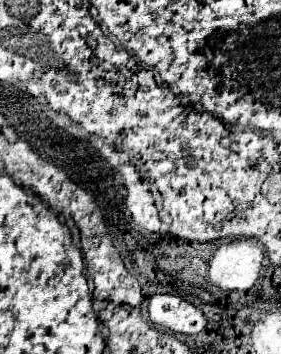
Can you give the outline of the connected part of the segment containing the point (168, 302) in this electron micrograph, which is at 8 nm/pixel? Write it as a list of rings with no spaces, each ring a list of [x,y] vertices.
[[[158,294],[150,298],[150,320],[176,334],[198,334],[206,328],[206,316],[200,308],[174,294]]]

